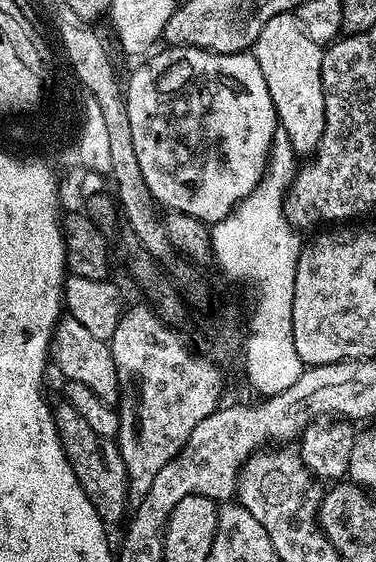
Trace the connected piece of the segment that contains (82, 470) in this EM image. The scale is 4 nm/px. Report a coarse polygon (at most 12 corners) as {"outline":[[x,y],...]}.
{"outline":[[65,400],[55,427],[105,524],[128,517],[125,460]]}

